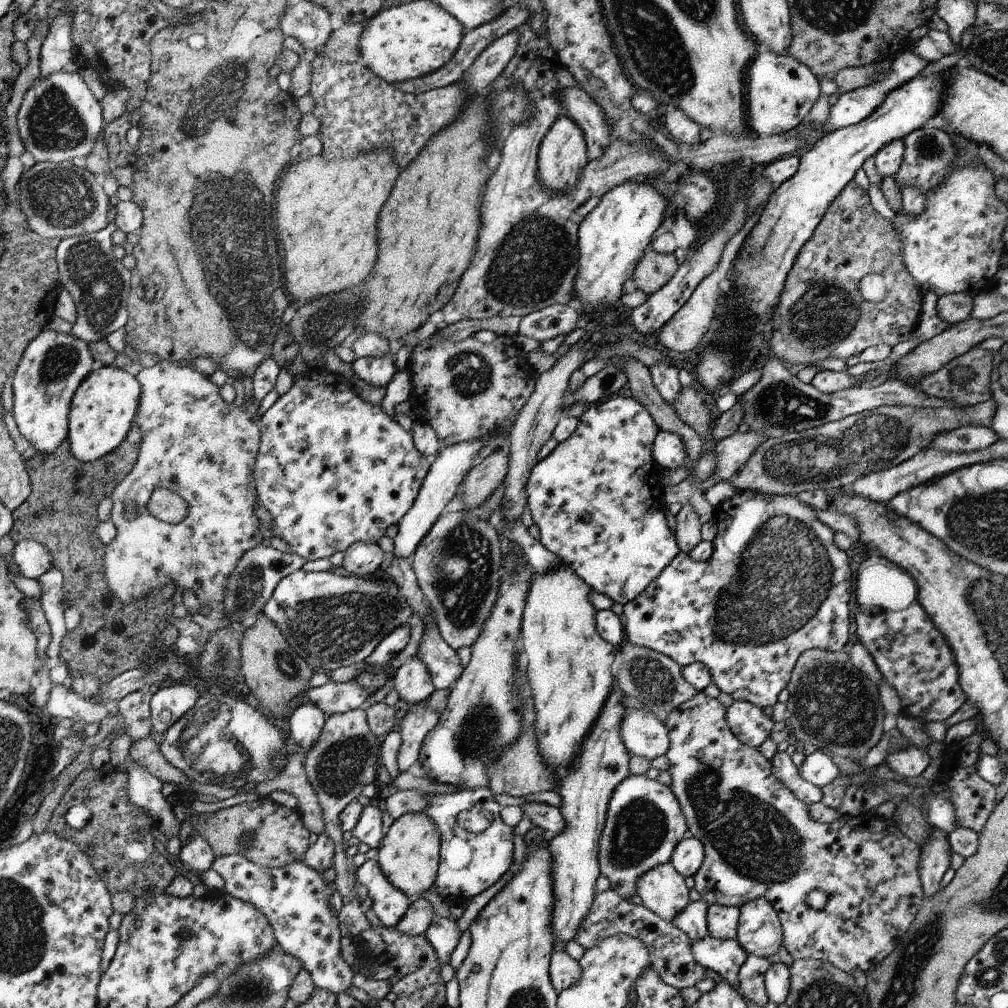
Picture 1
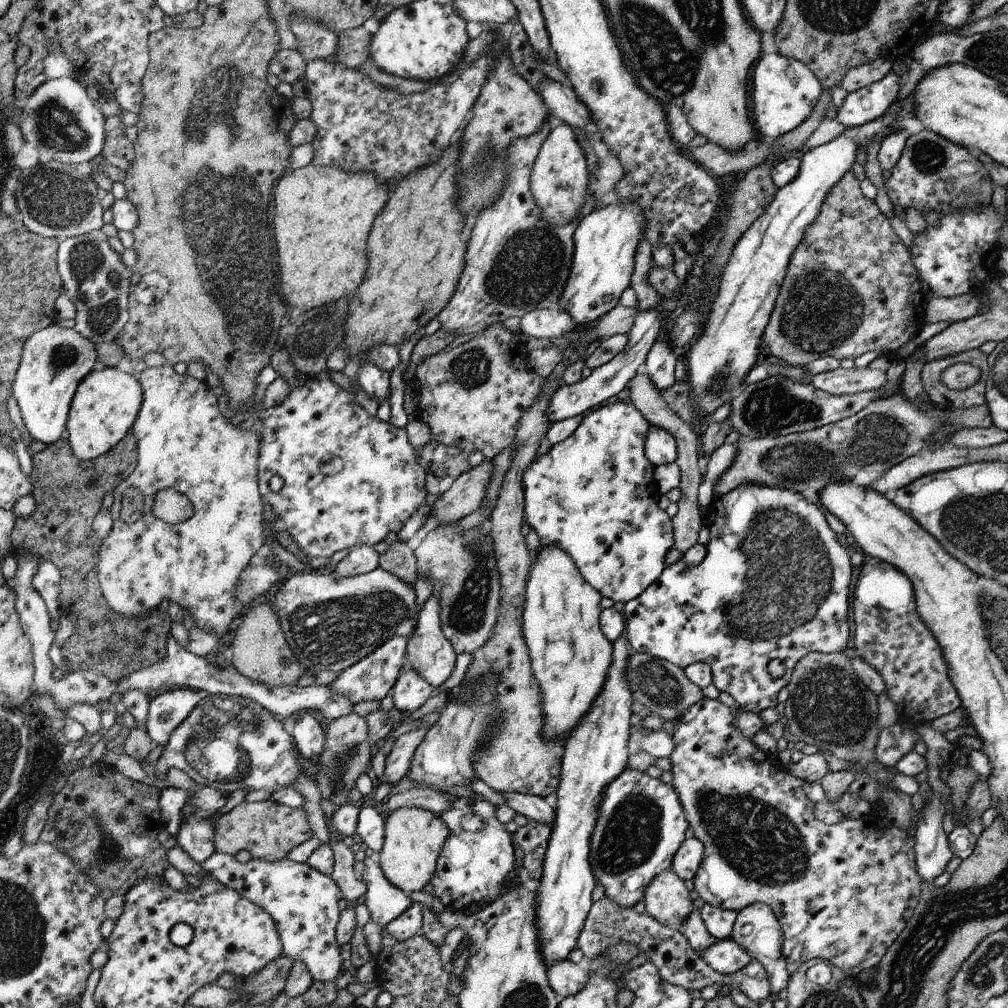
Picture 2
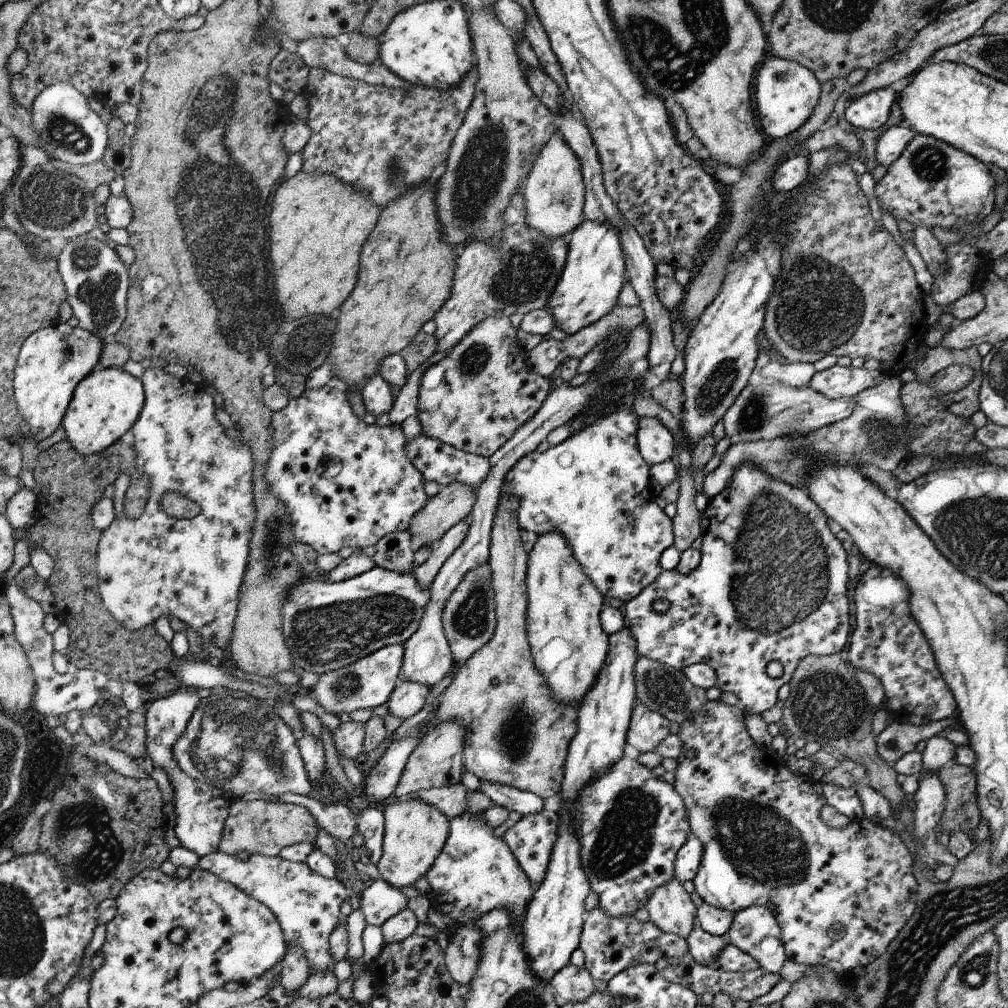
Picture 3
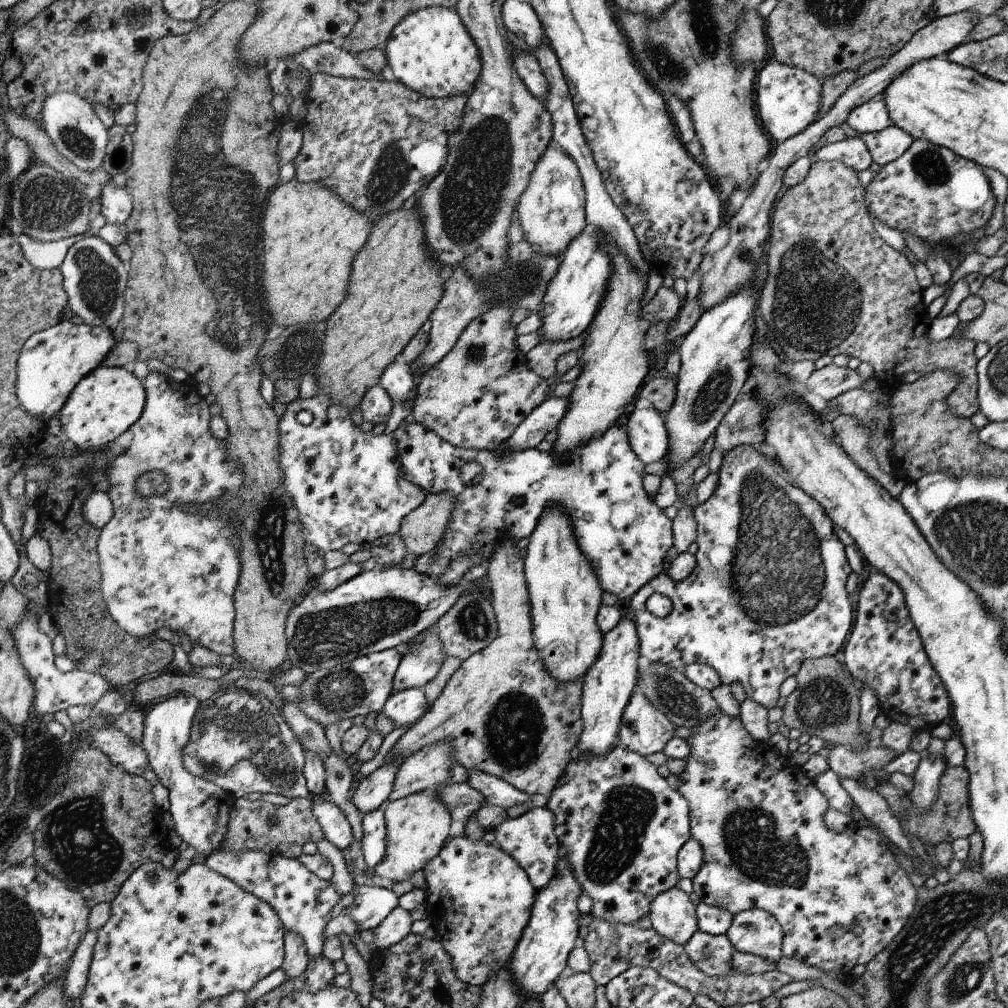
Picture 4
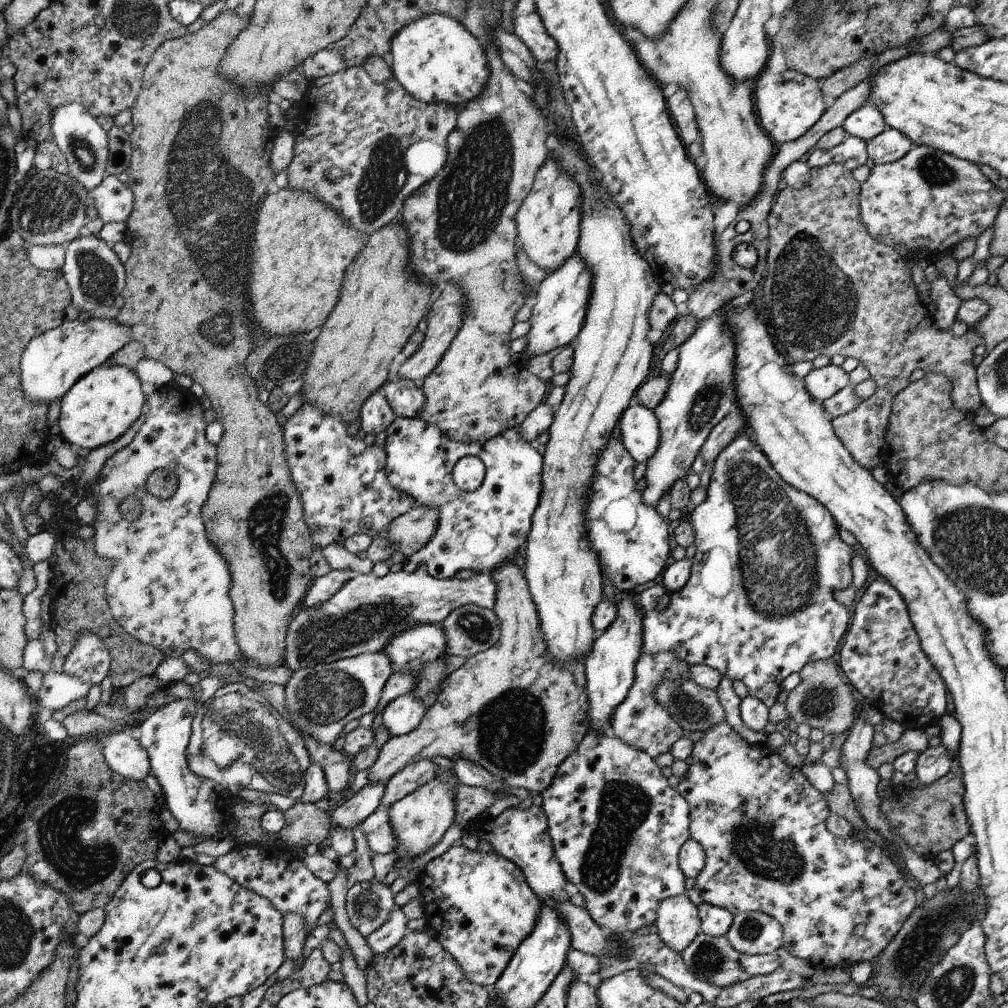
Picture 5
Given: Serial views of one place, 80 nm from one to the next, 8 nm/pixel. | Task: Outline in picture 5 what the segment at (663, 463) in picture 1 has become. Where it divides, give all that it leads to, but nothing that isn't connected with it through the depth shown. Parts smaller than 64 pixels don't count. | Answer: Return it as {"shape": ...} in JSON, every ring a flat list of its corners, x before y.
{"shape":[[633,402,621,416,619,436,637,463,646,463,658,450,660,442,658,416,646,406]]}

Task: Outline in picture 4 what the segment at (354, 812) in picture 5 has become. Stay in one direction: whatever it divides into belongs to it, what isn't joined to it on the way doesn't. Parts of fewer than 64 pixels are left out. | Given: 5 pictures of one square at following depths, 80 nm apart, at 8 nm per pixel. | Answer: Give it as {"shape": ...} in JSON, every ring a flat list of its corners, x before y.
{"shape":[[396,756,396,760,392,758,388,764,384,764,369,776,356,780,351,802,356,804,358,812,362,812,362,815,373,812,389,799,394,788,396,772,401,764]]}

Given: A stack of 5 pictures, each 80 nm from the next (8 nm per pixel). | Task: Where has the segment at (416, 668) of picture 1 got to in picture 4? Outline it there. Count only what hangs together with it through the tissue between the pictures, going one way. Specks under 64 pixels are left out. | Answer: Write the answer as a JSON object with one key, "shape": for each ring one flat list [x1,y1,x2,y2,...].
{"shape":[[404,688,393,692,384,707,384,715,394,722,396,728,412,727,427,712,424,689]]}

